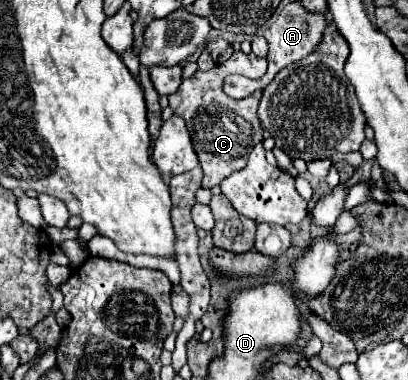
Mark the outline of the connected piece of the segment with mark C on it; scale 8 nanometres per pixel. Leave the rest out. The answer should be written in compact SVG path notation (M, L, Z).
M242 51L232 53L232 57L222 63L214 65L208 71L196 71L192 77L184 79L180 89L168 97L170 109L174 115L182 115L186 121L186 127L192 137L194 151L198 155L200 167L204 171L202 187L210 189L214 185L220 185L228 173L234 173L236 169L244 167L244 161L248 161L248 153L252 151L252 145L262 141L262 127L256 117L260 93L252 93L246 99L232 99L222 91L224 77L230 73L246 73L246 75L264 75L266 73L266 59L256 57L254 53L244 55Z

